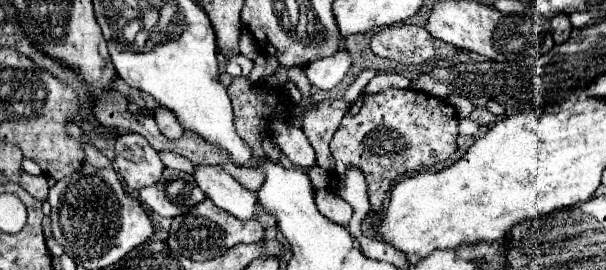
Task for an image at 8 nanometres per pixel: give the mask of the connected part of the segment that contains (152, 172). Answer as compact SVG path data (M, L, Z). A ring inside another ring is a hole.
M136 132L118 136L114 152L114 168L122 176L122 182L128 190L138 192L140 188L160 180L164 164L160 162L158 152L144 140L144 136Z

